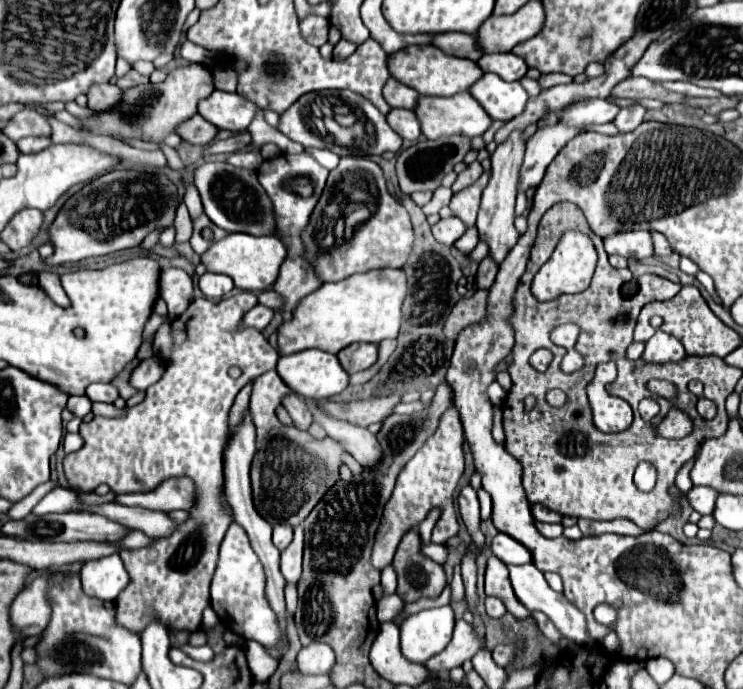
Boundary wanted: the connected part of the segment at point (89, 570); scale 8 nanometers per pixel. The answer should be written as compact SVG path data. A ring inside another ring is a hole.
M118 554L84 562L80 570L82 590L88 596L100 598L100 600L114 600L120 590L126 588L130 582L128 572L124 570L124 564Z

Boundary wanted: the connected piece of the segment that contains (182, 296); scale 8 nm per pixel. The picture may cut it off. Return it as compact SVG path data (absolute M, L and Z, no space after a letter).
M179 268L162 269L159 287L160 297L168 304L168 316L172 320L178 318L188 308L188 302L192 302L194 298L190 276Z

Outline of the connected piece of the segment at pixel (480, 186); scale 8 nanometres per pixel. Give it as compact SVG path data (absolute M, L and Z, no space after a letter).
M484 172L472 186L456 192L450 200L452 214L458 216L468 228L474 226L474 222L476 222L476 214L480 208L480 194L486 188L488 180L490 180L490 172Z

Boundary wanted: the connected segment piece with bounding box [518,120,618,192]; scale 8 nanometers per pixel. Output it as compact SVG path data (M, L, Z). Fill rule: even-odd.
M556 122L556 124L548 124L540 130L536 130L536 134L528 140L526 144L526 156L524 156L524 164L520 170L520 184L518 190L526 192L528 188L536 188L542 178L544 172L548 168L548 164L554 160L554 156L562 150L562 146L572 138L578 136L580 132L600 132L600 134L618 134L614 124L600 124L600 126L584 126L584 130L572 130L570 126L564 126L564 122Z

